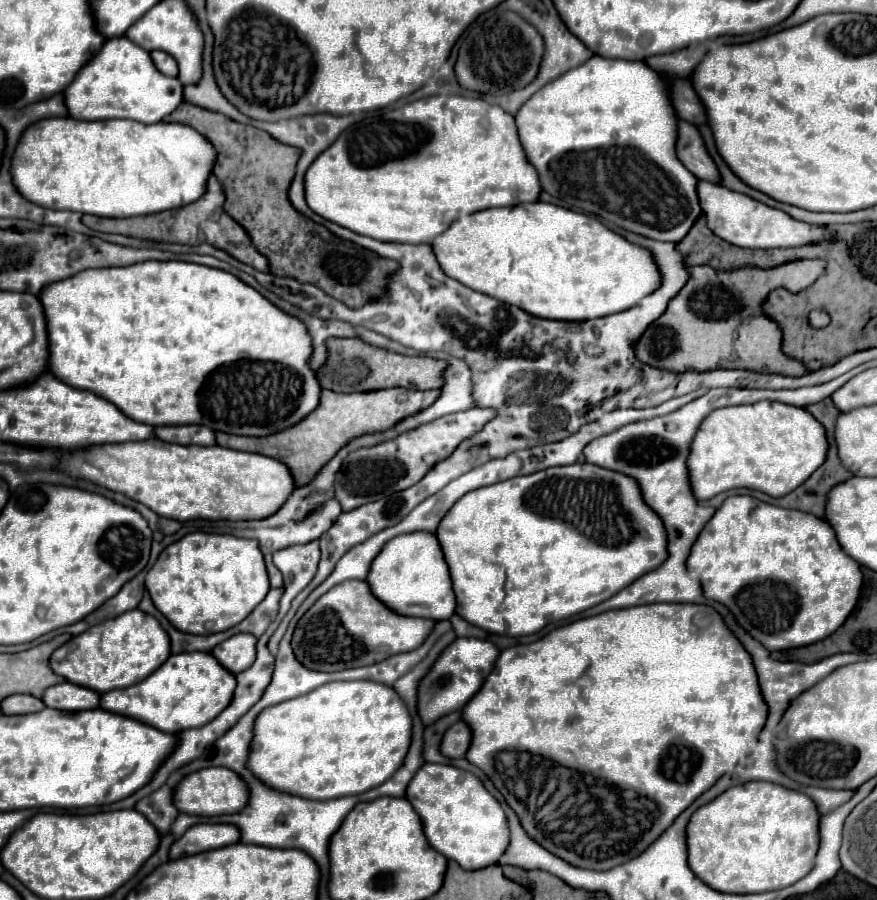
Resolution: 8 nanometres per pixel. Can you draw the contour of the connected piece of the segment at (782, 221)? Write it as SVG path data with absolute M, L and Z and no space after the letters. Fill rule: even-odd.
M698 180L696 186L700 208L706 214L708 228L720 236L726 242L732 242L736 246L744 248L768 248L768 246L784 246L784 248L794 248L794 246L804 246L808 242L816 242L820 238L820 226L796 222L788 218L784 212L770 208L762 202L756 202L740 192L732 192L720 184Z

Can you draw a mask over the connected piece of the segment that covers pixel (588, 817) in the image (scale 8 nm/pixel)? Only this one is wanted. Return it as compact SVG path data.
M646 604L604 612L564 624L536 642L506 648L496 658L494 670L484 680L484 686L462 708L462 720L468 722L472 730L466 760L478 766L492 780L534 842L564 862L590 870L610 870L644 852L682 810L706 792L724 772L732 770L740 758L750 754L758 744L758 734L764 728L766 714L768 710L756 686L756 672L752 670L750 654L726 628L722 616L704 604Z

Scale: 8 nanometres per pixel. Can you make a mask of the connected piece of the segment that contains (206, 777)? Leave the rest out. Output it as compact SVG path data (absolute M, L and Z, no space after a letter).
M202 768L184 776L174 788L174 806L178 812L196 816L220 816L234 814L236 810L244 808L244 798L248 798L248 790L244 790L244 782L232 774L232 770L224 768Z

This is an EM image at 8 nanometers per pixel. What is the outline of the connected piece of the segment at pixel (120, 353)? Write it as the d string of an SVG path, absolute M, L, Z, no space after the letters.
M138 262L124 268L96 268L96 270L84 270L72 278L66 278L64 282L56 282L56 286L48 286L48 290L42 290L40 300L44 304L46 322L48 322L48 338L50 338L50 372L80 390L92 390L94 394L100 394L102 398L108 398L112 404L116 404L128 418L136 422L144 422L150 426L182 426L182 424L206 424L216 432L228 432L238 436L268 436L282 432L300 420L304 420L310 412L316 410L320 404L320 392L322 386L310 368L310 356L312 356L312 336L308 334L306 324L292 316L282 312L278 306L274 306L270 300L266 300L260 292L256 292L252 286L244 284L240 278L236 278L230 272L190 264L190 262Z

